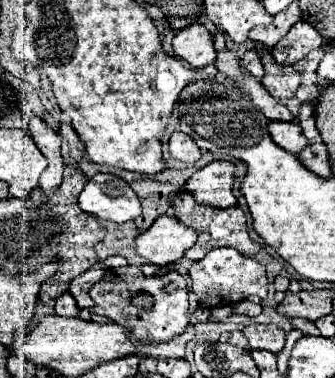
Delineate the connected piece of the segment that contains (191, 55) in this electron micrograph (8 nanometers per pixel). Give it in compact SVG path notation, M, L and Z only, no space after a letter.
M190 24L172 38L174 54L194 68L202 68L216 60L212 34L202 24Z

